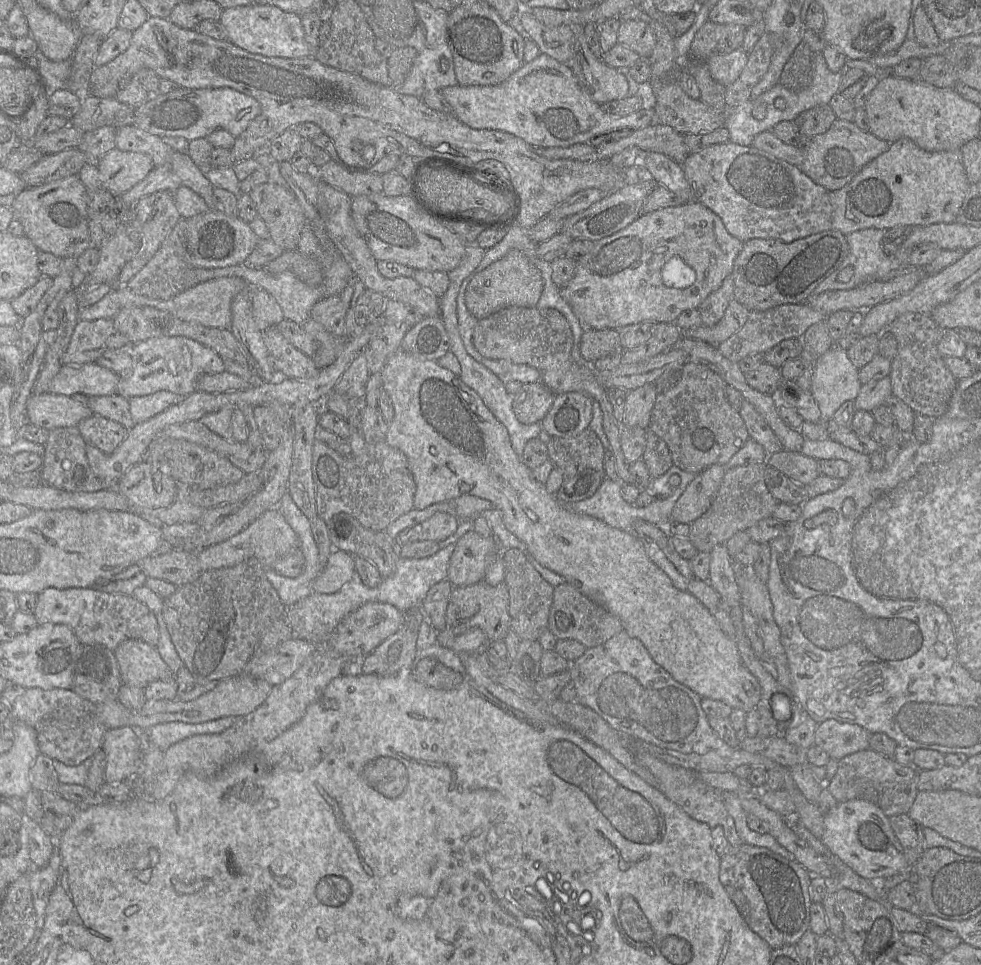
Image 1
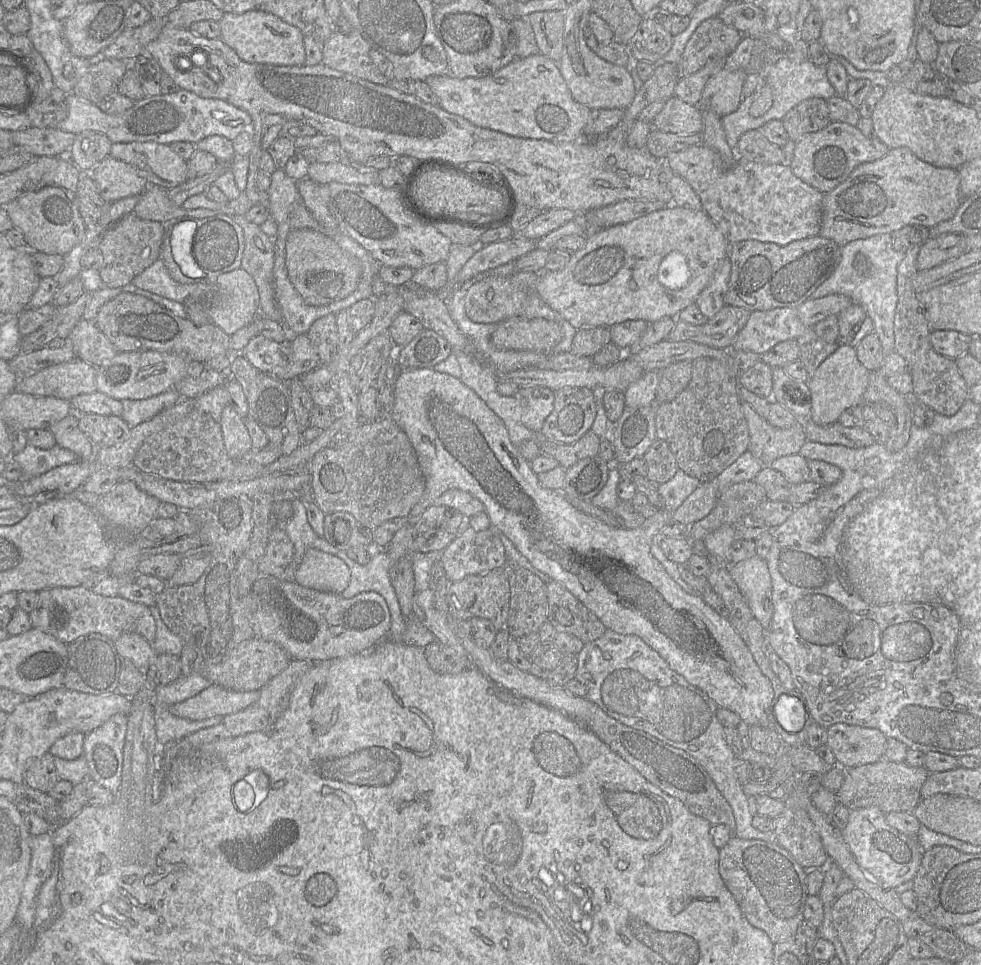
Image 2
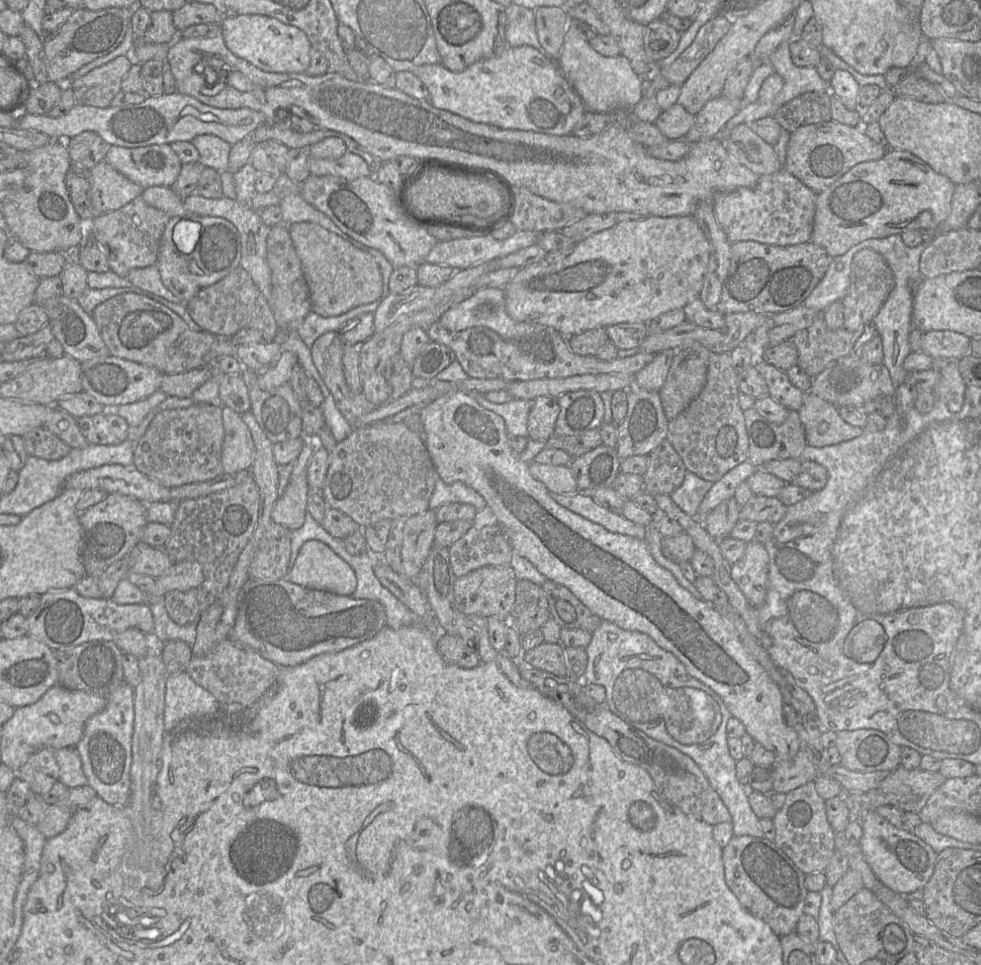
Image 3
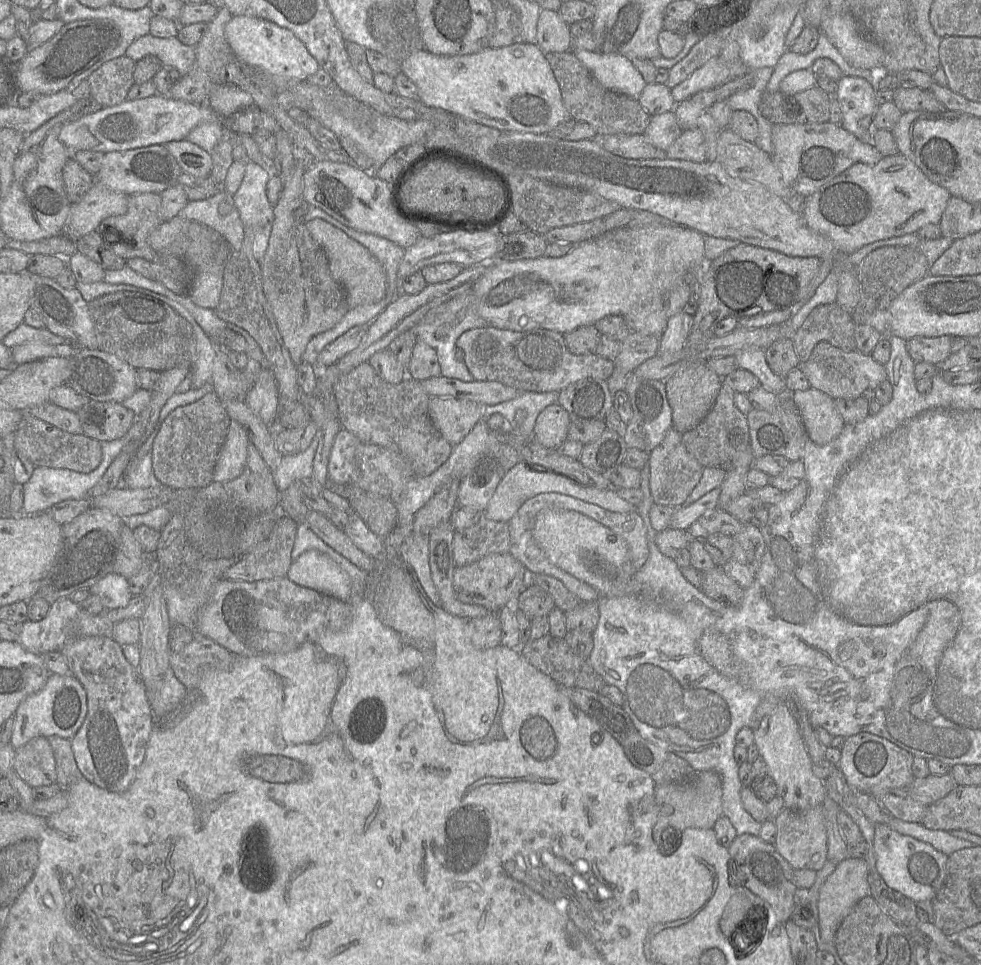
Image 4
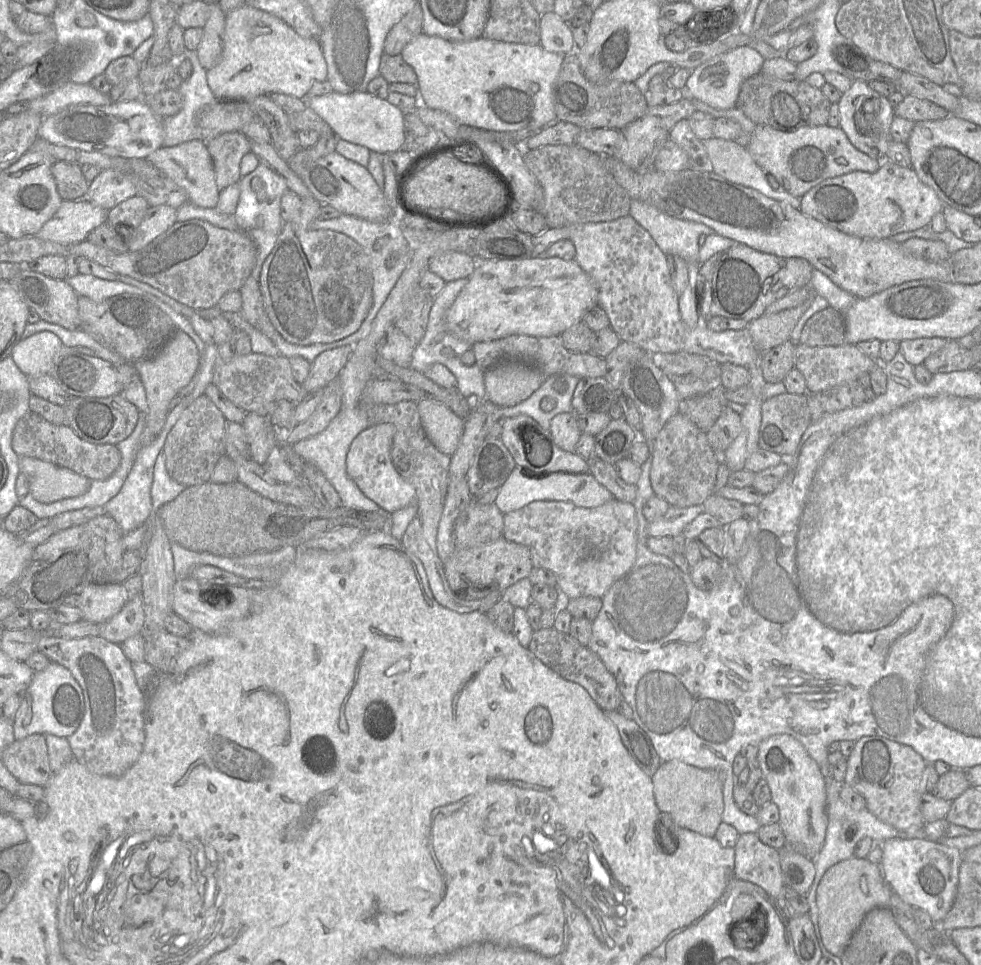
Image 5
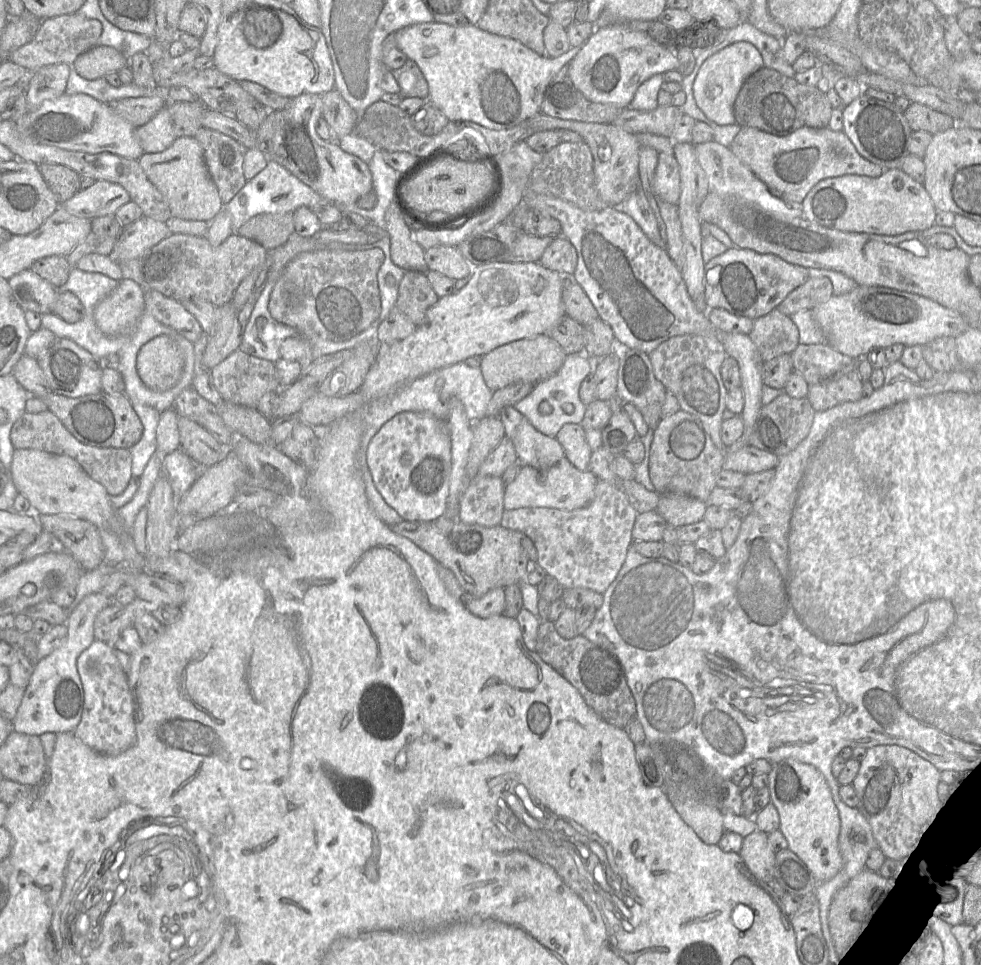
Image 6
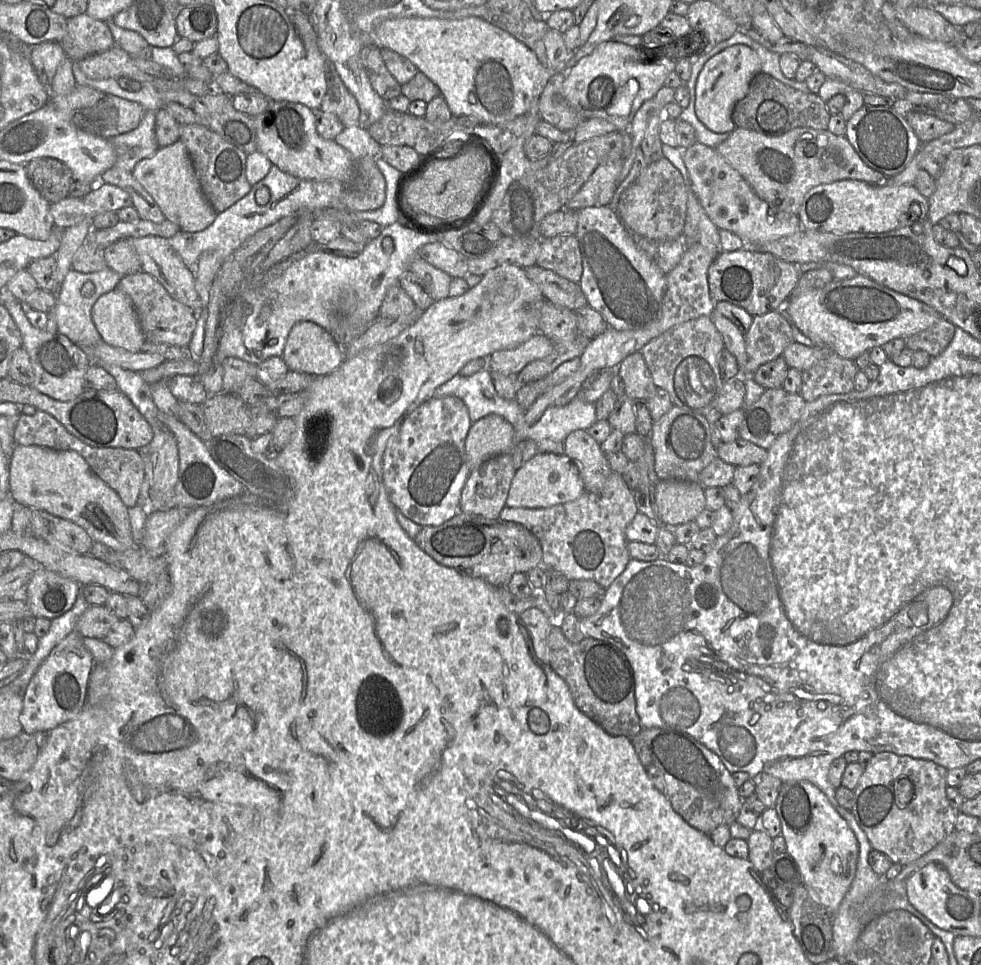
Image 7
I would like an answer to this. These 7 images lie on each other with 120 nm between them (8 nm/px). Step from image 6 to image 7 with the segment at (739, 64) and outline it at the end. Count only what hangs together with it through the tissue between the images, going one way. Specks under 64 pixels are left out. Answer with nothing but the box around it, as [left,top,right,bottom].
[695,44,761,133]

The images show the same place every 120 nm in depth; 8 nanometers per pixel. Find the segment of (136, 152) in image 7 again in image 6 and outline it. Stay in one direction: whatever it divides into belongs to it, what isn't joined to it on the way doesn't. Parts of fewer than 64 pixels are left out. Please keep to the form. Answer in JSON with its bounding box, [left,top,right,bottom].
[135,108,176,153]

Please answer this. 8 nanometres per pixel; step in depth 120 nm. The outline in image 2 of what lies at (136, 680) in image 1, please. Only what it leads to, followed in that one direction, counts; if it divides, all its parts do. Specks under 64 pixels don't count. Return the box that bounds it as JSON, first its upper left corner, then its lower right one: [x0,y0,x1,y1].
[113,632,157,671]

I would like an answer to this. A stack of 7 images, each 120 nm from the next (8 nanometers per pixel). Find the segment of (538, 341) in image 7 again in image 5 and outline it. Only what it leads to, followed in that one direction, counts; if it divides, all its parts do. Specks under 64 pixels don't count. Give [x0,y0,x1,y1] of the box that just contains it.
[484,362,545,407]

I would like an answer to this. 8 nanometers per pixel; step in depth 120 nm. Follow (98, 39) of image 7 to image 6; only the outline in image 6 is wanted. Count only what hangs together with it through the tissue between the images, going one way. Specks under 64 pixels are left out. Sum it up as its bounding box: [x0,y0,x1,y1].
[9,12,103,72]

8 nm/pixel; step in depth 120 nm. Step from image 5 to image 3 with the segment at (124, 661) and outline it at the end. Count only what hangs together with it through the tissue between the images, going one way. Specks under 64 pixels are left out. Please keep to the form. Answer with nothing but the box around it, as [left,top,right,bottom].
[75,680,134,806]

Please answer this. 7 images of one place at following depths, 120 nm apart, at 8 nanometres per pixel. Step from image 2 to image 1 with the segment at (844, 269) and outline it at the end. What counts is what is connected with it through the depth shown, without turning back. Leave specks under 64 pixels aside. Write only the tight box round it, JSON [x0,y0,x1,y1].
[812,228,896,296]

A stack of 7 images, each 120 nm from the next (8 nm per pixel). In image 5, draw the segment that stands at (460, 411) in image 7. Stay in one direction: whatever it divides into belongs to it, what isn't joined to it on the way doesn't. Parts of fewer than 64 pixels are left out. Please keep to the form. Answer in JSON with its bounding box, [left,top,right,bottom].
[346,423,417,514]

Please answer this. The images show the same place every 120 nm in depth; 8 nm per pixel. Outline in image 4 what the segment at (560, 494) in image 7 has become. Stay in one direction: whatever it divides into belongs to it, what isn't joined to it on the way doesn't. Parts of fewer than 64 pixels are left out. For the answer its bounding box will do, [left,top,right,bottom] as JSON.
[483,461,637,522]

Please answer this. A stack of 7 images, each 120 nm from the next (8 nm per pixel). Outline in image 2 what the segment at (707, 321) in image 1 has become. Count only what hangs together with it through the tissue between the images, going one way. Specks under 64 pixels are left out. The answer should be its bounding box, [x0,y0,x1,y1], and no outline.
[696,256,731,319]

